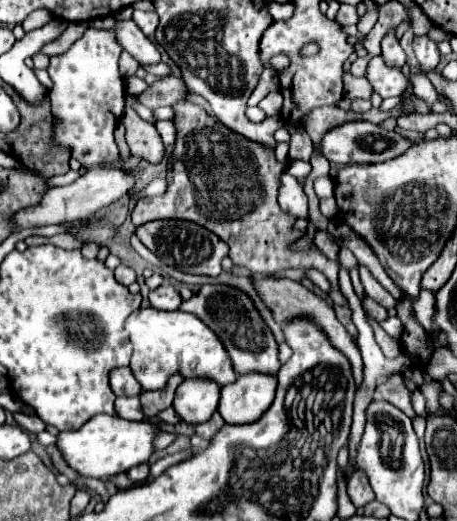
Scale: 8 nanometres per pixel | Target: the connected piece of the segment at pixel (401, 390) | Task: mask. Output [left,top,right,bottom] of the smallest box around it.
[376,373,416,419]

